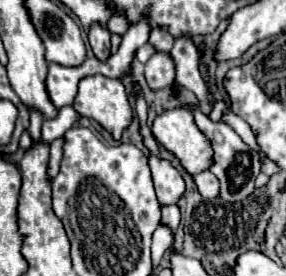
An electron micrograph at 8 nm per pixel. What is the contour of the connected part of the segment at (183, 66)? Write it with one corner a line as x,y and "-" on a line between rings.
183,36
183,40
175,40
175,44
171,48
171,58
175,60
175,66
177,66
177,82
197,94
201,112
209,116
213,104
209,102
207,86
205,86
205,82
199,74
199,68
197,68
199,56
197,56
197,48
193,44
193,38

